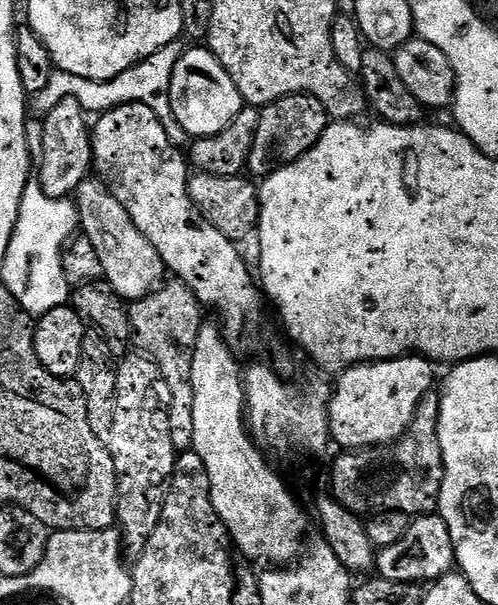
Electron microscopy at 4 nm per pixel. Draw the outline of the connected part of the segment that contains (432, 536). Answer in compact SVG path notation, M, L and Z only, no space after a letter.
M438 514L417 515L398 542L377 551L374 568L379 579L421 586L449 575L456 568L456 555L446 522Z

